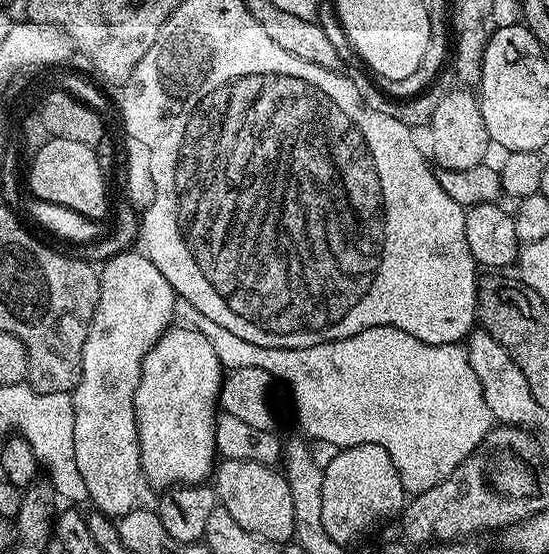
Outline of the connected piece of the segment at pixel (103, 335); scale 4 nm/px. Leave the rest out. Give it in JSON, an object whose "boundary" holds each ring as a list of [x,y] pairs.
{"boundary":[[[137,249],[123,251],[115,257],[105,260],[103,266],[100,268],[99,274],[101,277],[99,301],[95,305],[95,313],[89,326],[87,341],[83,341],[83,361],[81,362],[79,385],[71,393],[73,396],[73,412],[75,413],[75,465],[79,465],[79,474],[83,476],[83,482],[87,485],[87,493],[89,494],[88,502],[90,504],[94,503],[97,506],[94,508],[102,515],[120,517],[138,506],[139,500],[137,498],[141,495],[141,487],[143,488],[141,454],[139,453],[139,433],[137,432],[137,422],[135,421],[135,389],[139,385],[141,363],[147,357],[150,349],[160,341],[161,336],[169,330],[171,324],[174,322],[173,300],[175,296],[173,286],[167,281],[167,277],[163,277],[163,273],[159,273],[159,269],[155,269],[152,261]]]}

